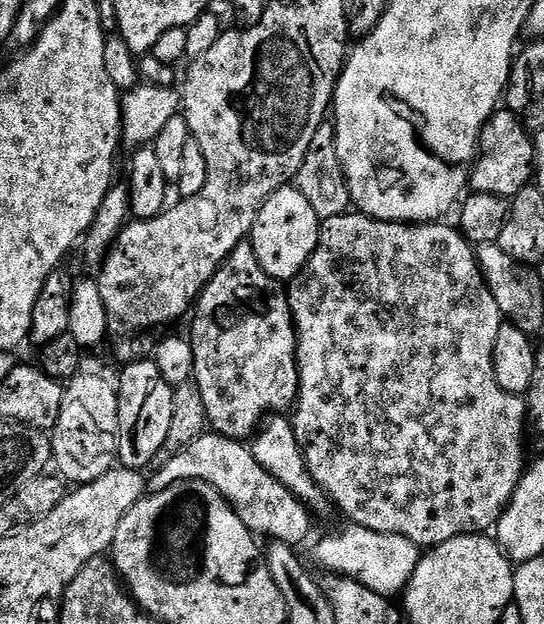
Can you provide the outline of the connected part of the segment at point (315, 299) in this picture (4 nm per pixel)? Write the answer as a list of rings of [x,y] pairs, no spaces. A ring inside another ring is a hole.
[[[345,213],[340,216],[330,217],[320,224],[320,243],[314,249],[310,261],[303,271],[291,280],[287,288],[288,304],[292,310],[292,321],[296,325],[296,364],[300,374],[300,392],[296,398],[294,414],[291,416],[292,431],[296,434],[296,440],[300,451],[304,454],[304,460],[308,466],[308,472],[314,477],[316,484],[323,489],[328,496],[331,506],[336,507],[345,515],[349,524],[364,526],[374,533],[397,534],[398,537],[408,538],[420,549],[431,549],[450,541],[459,535],[478,535],[488,533],[495,528],[502,513],[508,508],[512,500],[514,489],[518,489],[520,476],[526,470],[526,458],[524,459],[524,431],[528,421],[528,405],[523,395],[511,395],[498,385],[494,377],[494,361],[492,360],[491,347],[498,341],[498,329],[502,322],[502,316],[498,309],[498,301],[494,301],[494,293],[489,289],[484,274],[480,271],[480,260],[473,244],[464,238],[463,234],[455,226],[447,227],[447,222],[433,221],[430,223],[387,223],[381,219],[371,219],[363,213]]]

